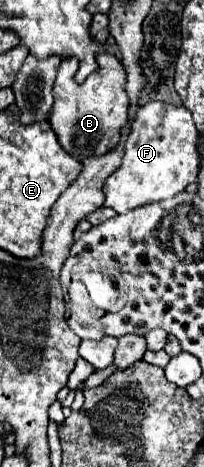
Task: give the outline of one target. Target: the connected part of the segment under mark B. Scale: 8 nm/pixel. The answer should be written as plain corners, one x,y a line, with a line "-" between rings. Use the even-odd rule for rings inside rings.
102,52
98,54
98,70
90,74
82,84
74,80
78,70
76,58
64,58
56,70
54,82
54,108
50,114
50,126
56,132
60,146
72,154
76,146
86,146
92,154
106,154
110,152
118,140
122,126
126,126
128,118
128,96
124,90
126,72
120,60
114,54

